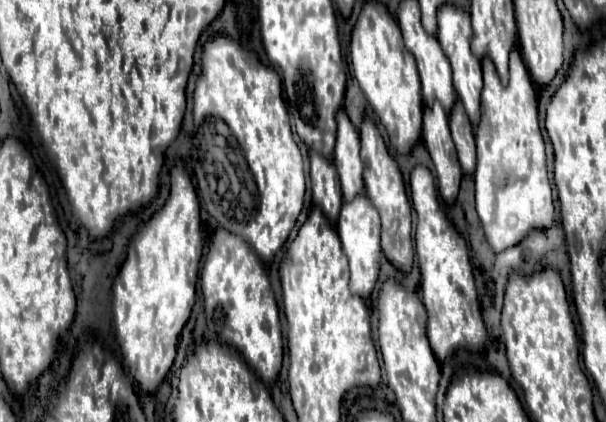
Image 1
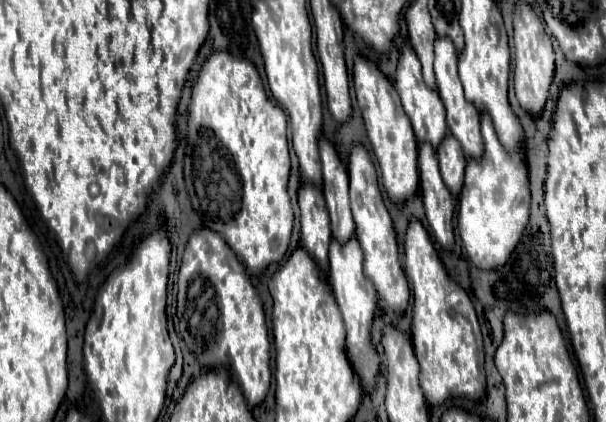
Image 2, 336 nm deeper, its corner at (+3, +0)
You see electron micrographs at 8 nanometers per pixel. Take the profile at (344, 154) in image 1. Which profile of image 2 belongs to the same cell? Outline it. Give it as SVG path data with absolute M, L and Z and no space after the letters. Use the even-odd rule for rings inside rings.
M327 137L319 139L323 165L323 195L331 217L331 231L337 241L349 241L355 233L355 221L349 205L349 177L333 143Z

